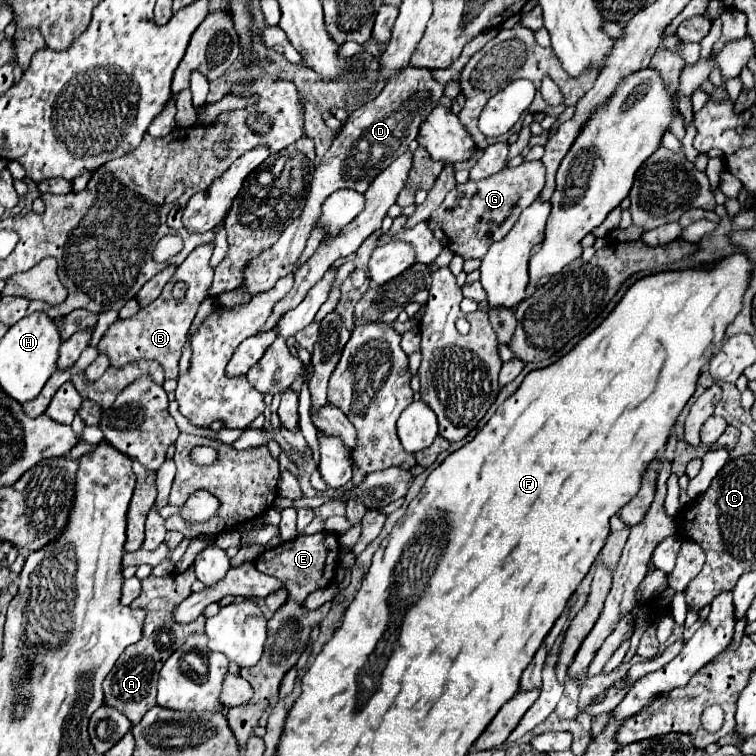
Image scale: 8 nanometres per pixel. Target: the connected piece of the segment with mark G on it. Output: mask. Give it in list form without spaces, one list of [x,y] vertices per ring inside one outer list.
[[[523,161],[519,167],[507,167],[487,179],[467,181],[457,185],[437,211],[429,217],[427,225],[443,247],[461,255],[463,259],[483,257],[493,241],[499,241],[515,225],[521,211],[529,207],[545,185],[545,169],[541,161]]]

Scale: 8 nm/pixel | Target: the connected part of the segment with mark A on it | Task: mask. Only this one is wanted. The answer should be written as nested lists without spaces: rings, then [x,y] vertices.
[[[193,567],[187,569],[185,573],[171,573],[169,577],[149,575],[147,579],[143,579],[141,595],[131,603],[133,609],[143,609],[147,613],[143,625],[143,637],[135,645],[127,647],[123,655],[117,659],[113,671],[103,681],[103,691],[105,691],[105,703],[127,715],[127,719],[133,725],[141,721],[143,713],[147,713],[147,709],[155,705],[155,685],[159,669],[163,667],[163,659],[171,657],[171,653],[179,649],[191,633],[205,633],[205,619],[179,625],[171,617],[175,607],[191,595],[191,585],[195,579],[197,577],[193,573]]]

